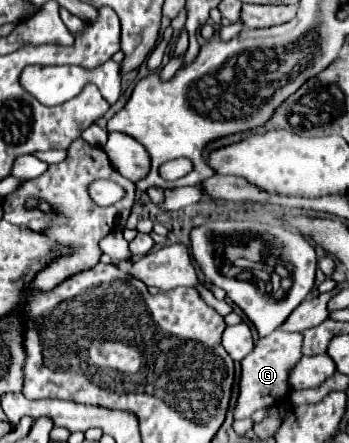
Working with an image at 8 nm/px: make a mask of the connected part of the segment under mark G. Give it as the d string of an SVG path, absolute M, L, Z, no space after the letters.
M276 329L276 333L270 333L264 339L256 341L254 353L242 361L242 379L240 379L240 397L238 405L234 409L236 419L250 417L254 411L264 407L274 407L282 403L288 395L288 375L290 367L296 367L296 361L302 359L303 336L300 333L286 333Z

